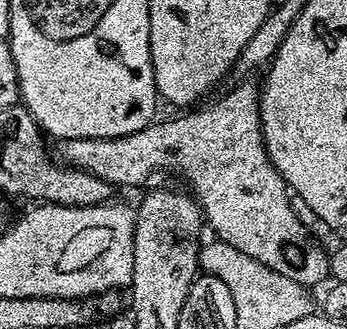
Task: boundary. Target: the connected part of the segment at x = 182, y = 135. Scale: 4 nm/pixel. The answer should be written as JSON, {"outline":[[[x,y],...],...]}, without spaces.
{"outline":[[[244,81],[229,95],[221,97],[217,103],[204,107],[201,111],[189,110],[180,113],[177,119],[168,119],[165,123],[153,121],[142,130],[118,135],[108,139],[66,139],[57,147],[63,164],[90,171],[107,180],[108,183],[136,187],[144,183],[155,171],[173,171],[181,175],[188,184],[187,190],[200,205],[203,218],[216,230],[217,240],[232,244],[238,251],[257,259],[262,265],[277,270],[285,277],[300,282],[304,287],[316,289],[323,279],[329,278],[329,252],[312,247],[308,251],[308,267],[304,267],[304,242],[308,235],[304,232],[304,223],[296,216],[292,203],[288,200],[290,188],[278,169],[270,161],[264,148],[264,133],[260,130],[260,91],[252,81]]]}

